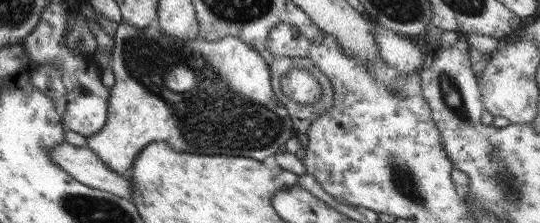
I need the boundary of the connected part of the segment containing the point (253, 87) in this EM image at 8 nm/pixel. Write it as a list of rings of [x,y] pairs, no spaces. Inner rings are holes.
[[[121,20],[113,37],[111,66],[116,83],[110,89],[108,119],[99,134],[87,137],[87,146],[119,175],[131,178],[137,155],[155,141],[165,141],[183,153],[213,155],[215,151],[215,155],[250,157],[262,162],[297,134],[287,108],[273,92],[267,63],[255,48],[237,38],[177,41],[165,35],[157,23],[137,29]]]

